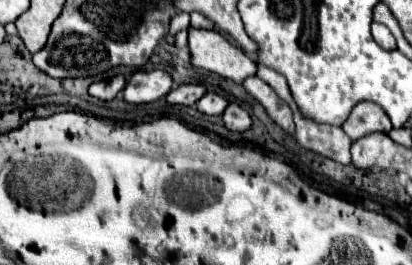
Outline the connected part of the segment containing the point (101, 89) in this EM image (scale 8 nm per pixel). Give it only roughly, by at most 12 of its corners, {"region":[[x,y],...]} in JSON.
{"region":[[124,77],[90,85],[90,95],[112,101],[124,89]]}

